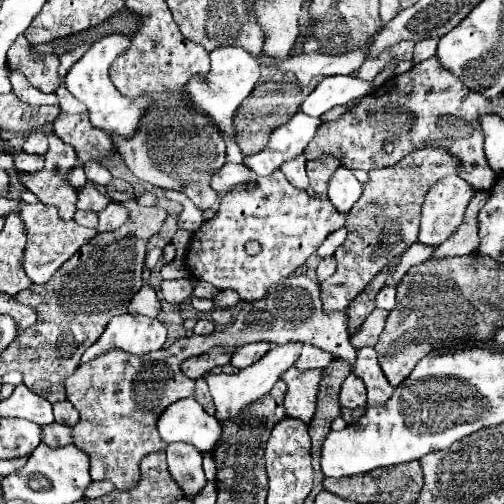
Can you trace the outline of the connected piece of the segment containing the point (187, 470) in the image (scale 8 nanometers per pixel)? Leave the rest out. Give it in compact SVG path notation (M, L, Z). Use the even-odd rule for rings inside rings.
M170 443L166 455L168 455L168 471L172 473L176 483L184 489L184 497L194 499L206 481L202 471L202 453L190 443Z

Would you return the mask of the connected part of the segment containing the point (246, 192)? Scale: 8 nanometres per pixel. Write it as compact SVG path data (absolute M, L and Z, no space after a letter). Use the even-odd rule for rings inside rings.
M276 171L272 177L258 177L256 183L258 185L254 189L240 187L240 189L228 191L222 197L218 213L210 221L202 223L202 227L194 233L186 255L186 267L196 281L212 283L218 291L232 289L240 295L242 301L262 299L274 283L290 277L298 267L302 267L306 259L316 253L322 241L332 231L340 229L346 221L346 215L340 215L328 199L312 197L306 191L292 187L280 171ZM248 239L260 239L262 251L256 257L250 257L244 251L244 245L248 243Z

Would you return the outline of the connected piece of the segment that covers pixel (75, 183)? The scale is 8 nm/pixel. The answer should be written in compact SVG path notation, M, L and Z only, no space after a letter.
M78 165L78 167L74 167L70 173L68 173L68 181L70 181L70 185L76 189L76 191L80 191L84 185L86 185L86 175L84 175L84 169Z

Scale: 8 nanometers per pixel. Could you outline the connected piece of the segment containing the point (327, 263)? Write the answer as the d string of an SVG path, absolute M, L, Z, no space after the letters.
M334 257L322 259L320 265L318 265L318 281L322 283L324 279L328 279L334 273L334 269L336 269L336 259Z

